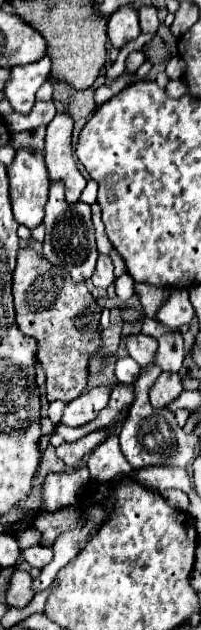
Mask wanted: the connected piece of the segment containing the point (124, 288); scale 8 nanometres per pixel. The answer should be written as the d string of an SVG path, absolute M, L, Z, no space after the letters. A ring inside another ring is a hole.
M123 273L121 277L115 279L115 289L117 289L119 299L129 299L135 293L133 291L133 279L127 273Z

